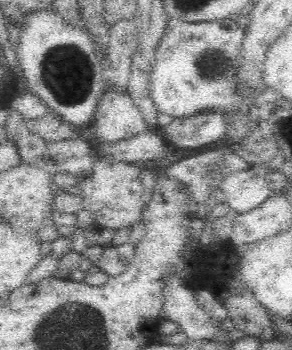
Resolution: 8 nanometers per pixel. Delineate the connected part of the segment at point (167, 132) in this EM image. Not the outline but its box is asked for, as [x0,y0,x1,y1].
[160,110,227,148]

